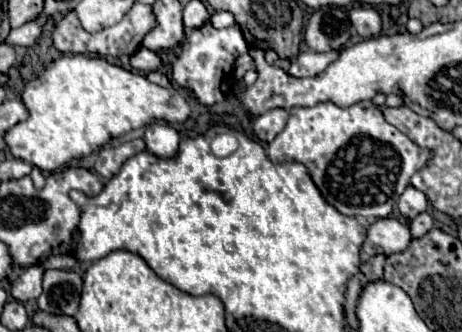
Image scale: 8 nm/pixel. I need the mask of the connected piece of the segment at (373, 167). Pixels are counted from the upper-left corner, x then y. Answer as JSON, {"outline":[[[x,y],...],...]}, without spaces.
{"outline":[[[372,100],[340,108],[322,102],[312,108],[292,108],[286,128],[268,144],[272,162],[302,162],[318,190],[346,216],[388,218],[416,170],[432,160],[432,150],[416,146],[396,126],[388,124]]]}

